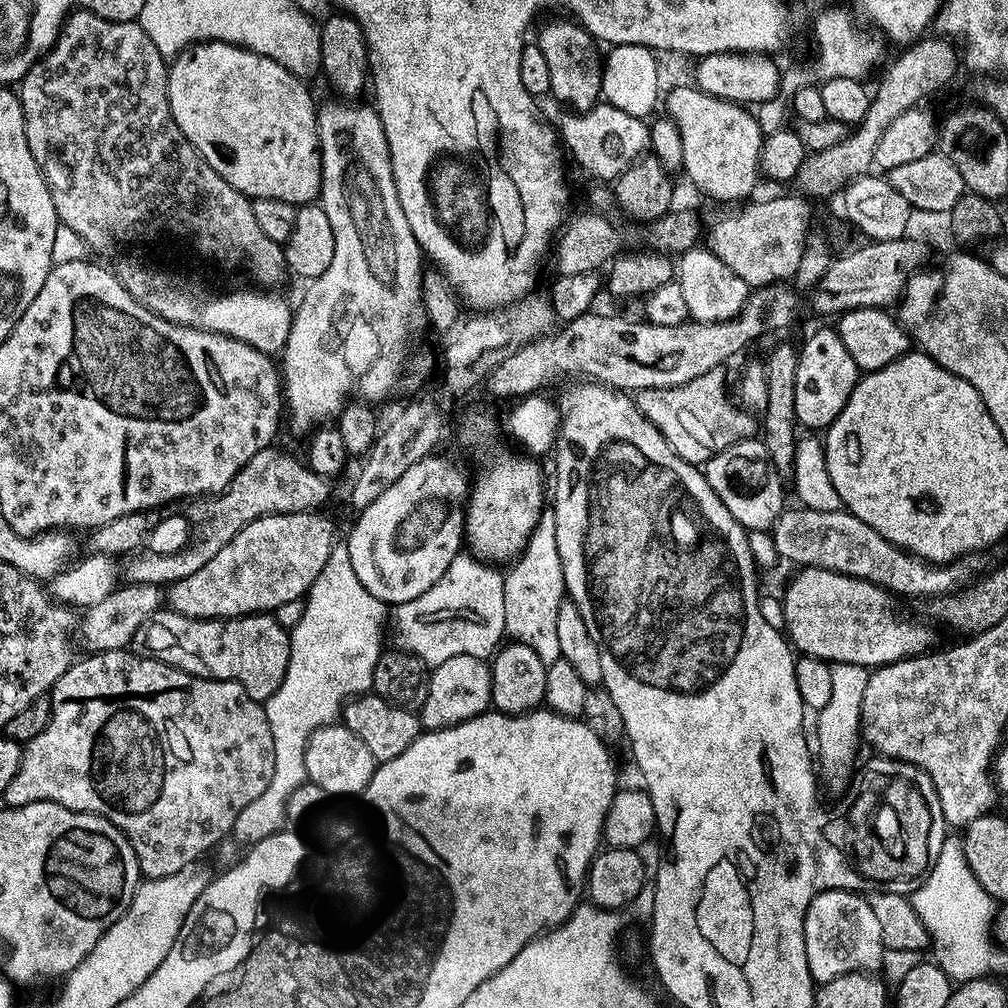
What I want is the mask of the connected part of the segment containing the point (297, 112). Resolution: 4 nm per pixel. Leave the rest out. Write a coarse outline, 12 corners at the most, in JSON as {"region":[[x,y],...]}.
{"region":[[209,40],[168,64],[172,120],[249,198],[320,195],[303,79]]}

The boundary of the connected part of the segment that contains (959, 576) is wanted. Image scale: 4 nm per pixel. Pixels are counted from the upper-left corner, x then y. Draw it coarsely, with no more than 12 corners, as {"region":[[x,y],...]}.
{"region":[[785,507],[781,561],[927,602],[971,584],[978,552],[931,564],[847,510]]}

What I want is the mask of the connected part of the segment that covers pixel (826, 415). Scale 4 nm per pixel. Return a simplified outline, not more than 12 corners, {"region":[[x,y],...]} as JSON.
{"region":[[831,327],[799,345],[794,414],[827,429],[858,379]]}

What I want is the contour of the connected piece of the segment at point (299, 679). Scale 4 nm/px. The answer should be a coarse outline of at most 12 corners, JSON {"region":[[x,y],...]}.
{"region":[[333,544],[263,701],[274,778],[234,818],[251,846],[281,831],[314,730],[372,692],[384,603]]}

